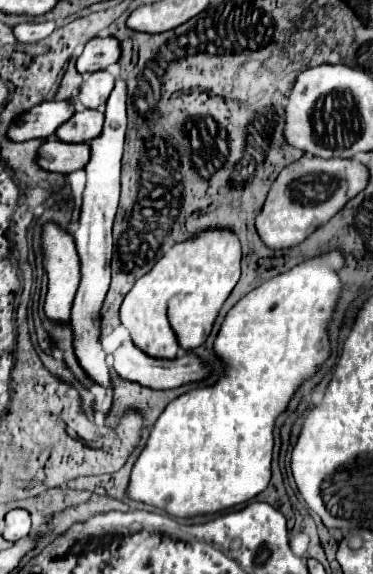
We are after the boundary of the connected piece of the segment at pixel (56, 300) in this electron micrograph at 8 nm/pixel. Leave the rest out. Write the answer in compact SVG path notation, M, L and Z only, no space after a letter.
M49 221L43 225L43 231L41 231L41 251L43 251L45 271L49 279L49 291L45 297L43 311L45 311L45 317L51 319L53 323L65 325L71 319L71 307L73 307L73 295L77 293L77 283L81 283L81 269L79 269L73 235L67 233L63 227L59 227L57 223Z

